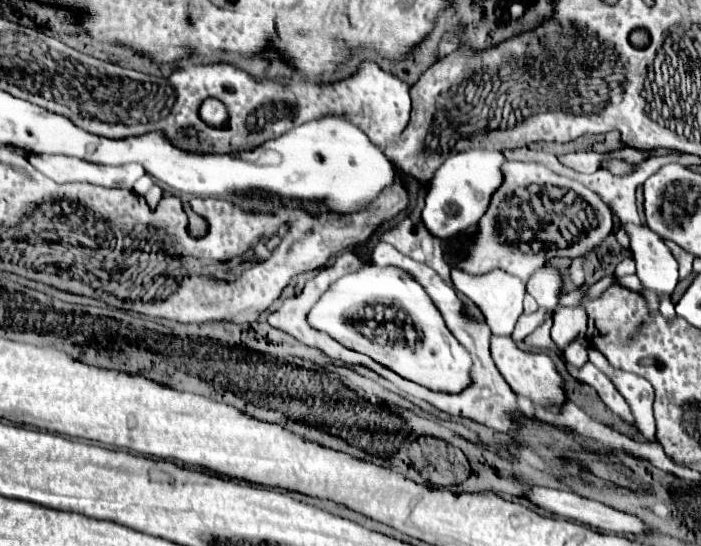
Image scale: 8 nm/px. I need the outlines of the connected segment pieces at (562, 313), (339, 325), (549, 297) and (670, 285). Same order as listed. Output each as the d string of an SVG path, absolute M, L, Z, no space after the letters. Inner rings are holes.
M561 305L553 313L553 329L551 339L565 349L569 343L577 341L585 335L585 309L575 305L571 309L561 309Z
M367 265L345 275L321 295L315 307L307 313L307 323L315 331L327 333L343 347L371 357L403 379L423 385L429 391L439 387L437 393L457 395L471 385L469 371L473 361L469 351L451 335L425 289L403 269L391 265ZM365 303L371 309L371 317L365 315ZM375 311L385 311L381 313L381 321L375 321Z
M543 265L529 277L527 291L535 297L535 301L541 307L553 311L559 303L559 295L563 291L563 281L565 281L565 277L563 277L561 269L553 267L553 265Z
M627 223L625 231L631 241L629 249L637 263L637 277L641 283L647 281L643 283L643 295L649 301L651 311L657 311L657 297L661 293L673 293L679 282L678 263L667 249L665 241L647 225Z

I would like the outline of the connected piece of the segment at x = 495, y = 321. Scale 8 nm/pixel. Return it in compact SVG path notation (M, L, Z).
M451 269L451 283L459 293L469 297L481 309L493 335L511 335L513 333L513 327L515 327L519 315L523 313L523 295L525 295L525 285L519 277L515 277L507 271L501 271L501 269L493 269L485 275L469 275L459 269Z

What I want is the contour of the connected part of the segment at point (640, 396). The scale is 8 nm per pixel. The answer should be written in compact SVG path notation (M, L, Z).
M593 349L593 355L589 359L613 377L613 383L617 385L617 391L629 401L633 415L637 417L637 427L641 435L649 441L655 439L655 425L653 425L653 387L649 381L629 373L613 373L613 367L607 365L607 361Z

